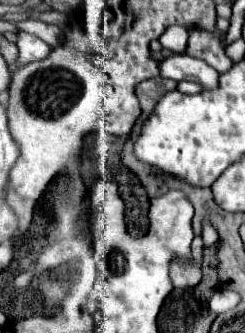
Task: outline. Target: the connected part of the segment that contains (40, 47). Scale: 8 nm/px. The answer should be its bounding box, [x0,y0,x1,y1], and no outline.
[16,31,52,67]

